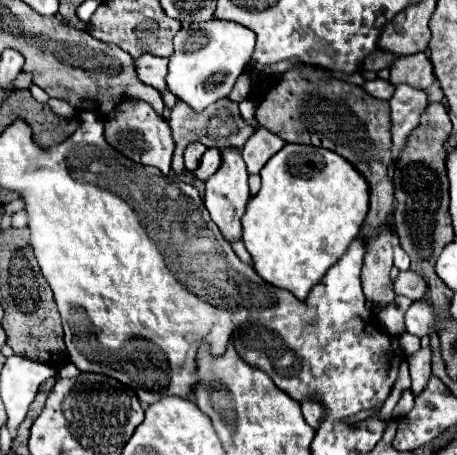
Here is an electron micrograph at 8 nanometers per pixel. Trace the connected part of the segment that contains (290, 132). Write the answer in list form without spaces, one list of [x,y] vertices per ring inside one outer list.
[[[300,65],[278,77],[270,87],[268,97],[258,105],[256,119],[286,143],[306,143],[338,153],[364,175],[370,185],[370,211],[360,229],[360,237],[368,239],[368,251],[362,267],[362,289],[366,299],[372,303],[380,303],[380,307],[390,305],[396,295],[390,281],[392,229],[384,227],[394,209],[392,181],[388,177],[388,169],[392,165],[392,123],[388,101],[370,97],[358,85],[332,79],[318,67]]]

